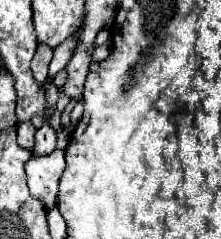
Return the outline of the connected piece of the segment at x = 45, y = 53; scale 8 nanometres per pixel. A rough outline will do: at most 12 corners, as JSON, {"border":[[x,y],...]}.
{"border":[[38,44],[32,74],[42,84],[48,76],[52,48]]}

